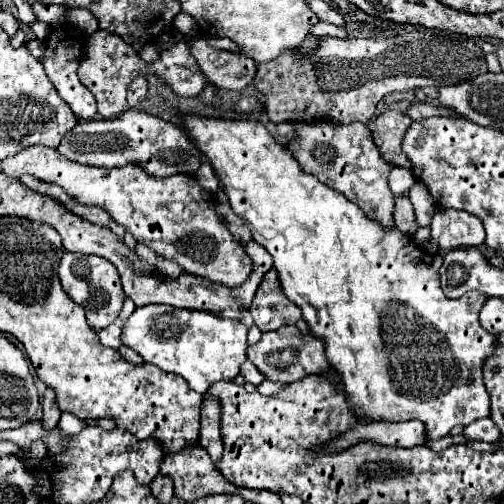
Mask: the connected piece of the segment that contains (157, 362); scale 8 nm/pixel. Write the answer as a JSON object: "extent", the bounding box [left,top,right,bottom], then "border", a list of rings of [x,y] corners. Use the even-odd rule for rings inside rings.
{"extent":[122,304,248,394],"border":[[[148,304],[134,308],[124,322],[122,344],[138,352],[148,364],[162,372],[182,376],[192,390],[206,394],[210,384],[236,378],[240,364],[246,360],[246,334],[248,328],[236,320],[224,320],[208,312],[172,308],[166,304]]]}

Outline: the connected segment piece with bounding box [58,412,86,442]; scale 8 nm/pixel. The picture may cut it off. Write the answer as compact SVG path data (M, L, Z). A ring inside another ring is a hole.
M68 412L62 414L62 418L60 418L60 422L58 422L58 428L60 428L60 436L64 438L64 442L66 442L66 438L76 436L76 434L82 432L82 428L84 428L86 424L78 424L78 422L80 422L80 420L78 420L74 414L68 414Z

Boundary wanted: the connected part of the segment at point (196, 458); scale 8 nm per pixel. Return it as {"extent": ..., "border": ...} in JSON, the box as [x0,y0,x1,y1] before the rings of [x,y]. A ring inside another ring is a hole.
{"extent":[160,444,228,502],"border":[[[194,444],[192,448],[186,446],[186,450],[180,450],[178,454],[166,454],[160,472],[172,478],[174,494],[186,502],[194,502],[198,498],[212,496],[212,494],[228,494],[228,482],[224,482],[222,474],[218,474],[218,468],[212,464],[208,452],[202,450],[202,446],[198,444]]]}

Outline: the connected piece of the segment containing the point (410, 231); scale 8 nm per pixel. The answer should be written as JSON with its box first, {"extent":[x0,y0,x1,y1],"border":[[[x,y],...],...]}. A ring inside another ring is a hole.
{"extent":[394,196,418,236],"border":[[[400,196],[400,198],[396,198],[394,222],[396,222],[396,228],[398,228],[402,234],[406,234],[406,236],[414,236],[414,234],[416,234],[418,224],[416,224],[414,210],[412,210],[412,204],[410,204],[408,196]]]}

